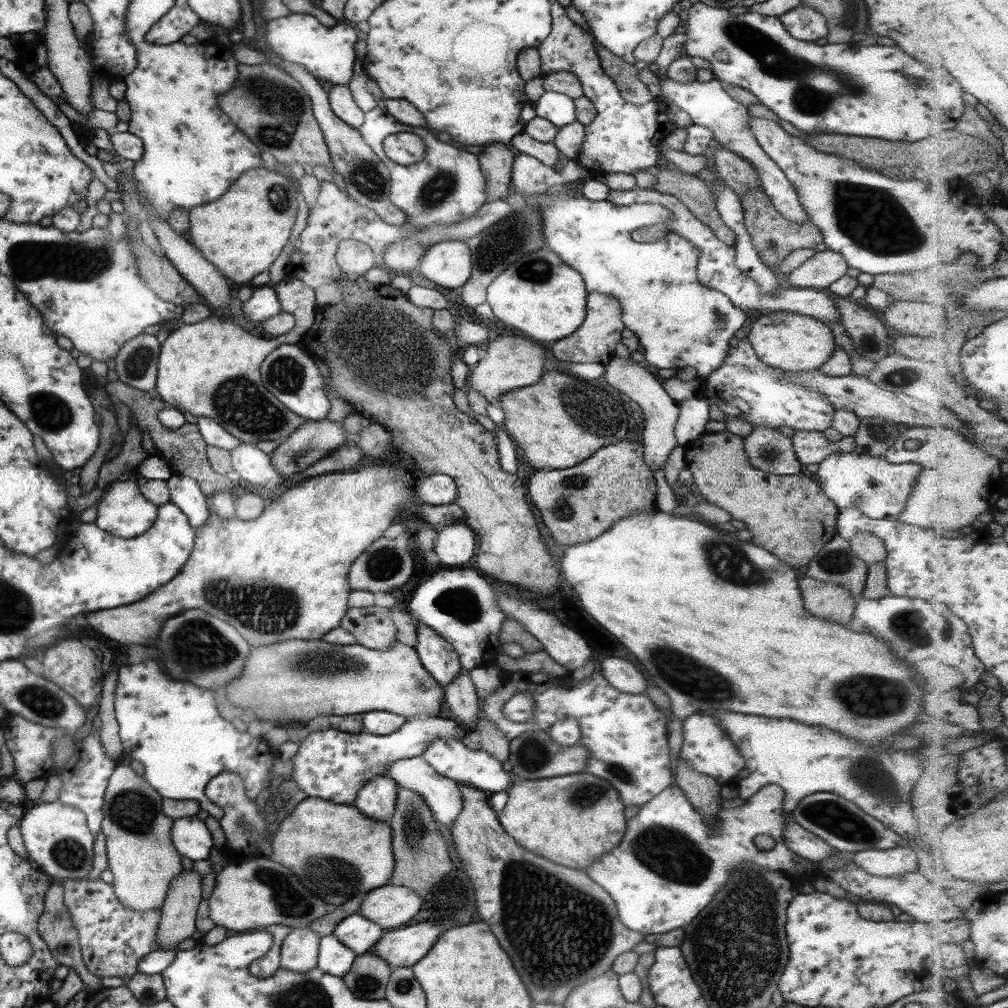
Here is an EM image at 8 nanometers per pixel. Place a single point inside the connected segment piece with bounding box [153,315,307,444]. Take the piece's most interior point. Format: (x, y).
(210, 368)

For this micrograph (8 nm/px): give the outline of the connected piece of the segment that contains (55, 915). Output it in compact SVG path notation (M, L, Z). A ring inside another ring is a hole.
M49 886L44 896L44 907L41 916L38 918L38 933L42 937L43 942L47 945L51 957L58 963L58 965L67 966L69 969L73 968L77 972L84 990L88 995L101 989L100 978L91 974L85 965L83 965L80 957L80 946L78 944L77 931L71 922L71 915L67 911L67 907L63 904L63 894L61 886Z

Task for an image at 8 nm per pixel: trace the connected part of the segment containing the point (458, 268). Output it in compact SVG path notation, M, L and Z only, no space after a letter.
M441 241L421 256L419 272L443 288L460 288L471 274L471 255L463 241Z

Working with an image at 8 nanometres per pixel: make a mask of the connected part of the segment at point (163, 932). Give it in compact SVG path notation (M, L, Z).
M181 870L174 880L171 880L169 891L165 895L165 900L160 906L161 917L155 929L155 942L157 942L157 951L175 951L177 952L177 944L187 940L195 932L195 917L201 900L201 877L197 877L195 870Z

